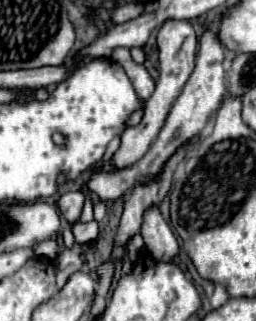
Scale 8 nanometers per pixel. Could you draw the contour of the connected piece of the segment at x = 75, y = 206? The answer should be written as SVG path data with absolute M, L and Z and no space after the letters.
M70 190L70 192L64 192L58 200L58 208L62 212L62 216L66 218L68 224L74 224L80 220L80 214L82 214L82 204L84 204L84 194L78 192L78 190Z

